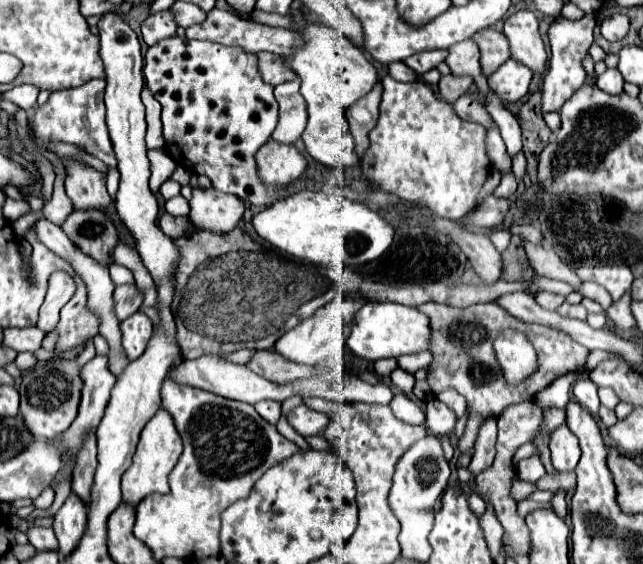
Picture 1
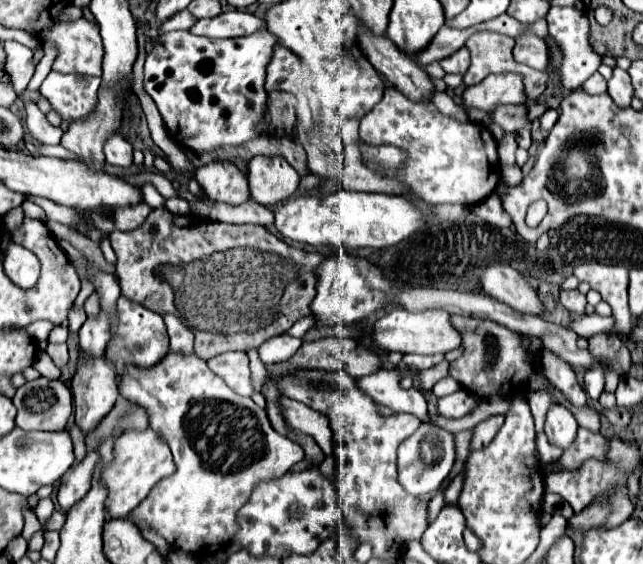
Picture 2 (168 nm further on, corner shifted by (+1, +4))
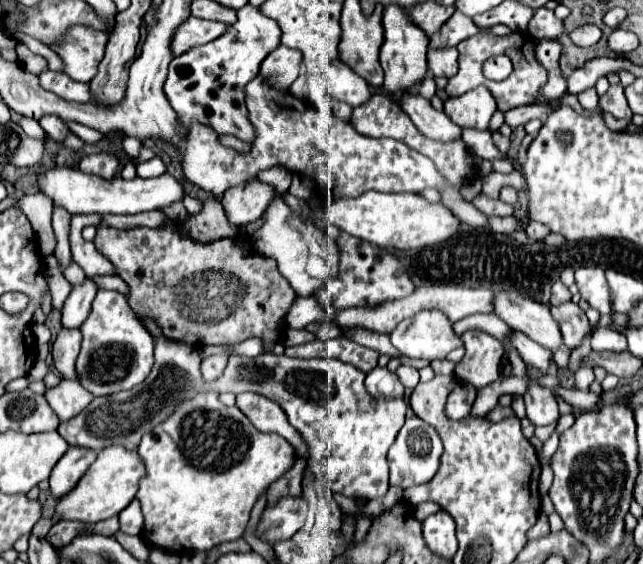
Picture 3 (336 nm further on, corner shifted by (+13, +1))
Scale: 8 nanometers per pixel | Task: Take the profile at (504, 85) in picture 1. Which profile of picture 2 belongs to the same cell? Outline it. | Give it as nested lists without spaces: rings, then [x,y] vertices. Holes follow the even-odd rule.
[[[497,73],[489,75],[477,85],[471,85],[463,93],[463,103],[493,111],[497,105],[523,105],[527,101],[523,93],[523,77],[519,73]]]

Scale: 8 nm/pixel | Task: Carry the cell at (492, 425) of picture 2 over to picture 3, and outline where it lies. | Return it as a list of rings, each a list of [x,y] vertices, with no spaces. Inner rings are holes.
[[[495,406],[495,408],[487,414],[487,418],[489,418],[489,420],[495,420],[495,422],[499,422],[499,420],[503,420],[503,418],[511,418],[511,416],[515,416],[515,412],[513,412],[511,406],[507,406],[507,408]]]

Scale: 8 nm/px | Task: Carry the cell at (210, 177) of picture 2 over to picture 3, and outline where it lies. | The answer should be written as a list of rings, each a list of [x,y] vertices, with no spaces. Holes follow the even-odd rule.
[[[255,76],[247,86],[247,108],[249,118],[257,124],[257,140],[249,152],[237,152],[219,142],[219,134],[205,124],[191,124],[185,152],[183,152],[183,174],[199,188],[213,192],[217,198],[235,184],[253,180],[263,168],[283,166],[289,172],[311,178],[321,190],[329,190],[335,198],[355,198],[367,190],[375,192],[423,192],[425,188],[437,188],[443,196],[443,204],[455,212],[469,226],[489,226],[489,218],[467,202],[451,184],[439,176],[435,164],[427,156],[407,148],[407,144],[391,138],[369,138],[359,136],[351,122],[343,122],[335,116],[325,118],[325,126],[319,132],[311,132],[301,122],[297,110],[299,98],[291,92],[275,92],[267,88],[263,76]]]

